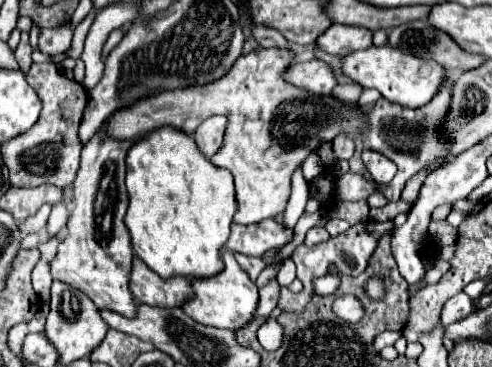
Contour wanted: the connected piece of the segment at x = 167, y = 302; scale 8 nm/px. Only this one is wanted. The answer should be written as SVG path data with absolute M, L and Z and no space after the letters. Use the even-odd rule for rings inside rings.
M134 258L132 264L130 290L138 302L158 308L182 308L184 302L194 298L192 284L186 282L186 278L166 282L158 278L158 274L150 274L150 268L140 258Z

